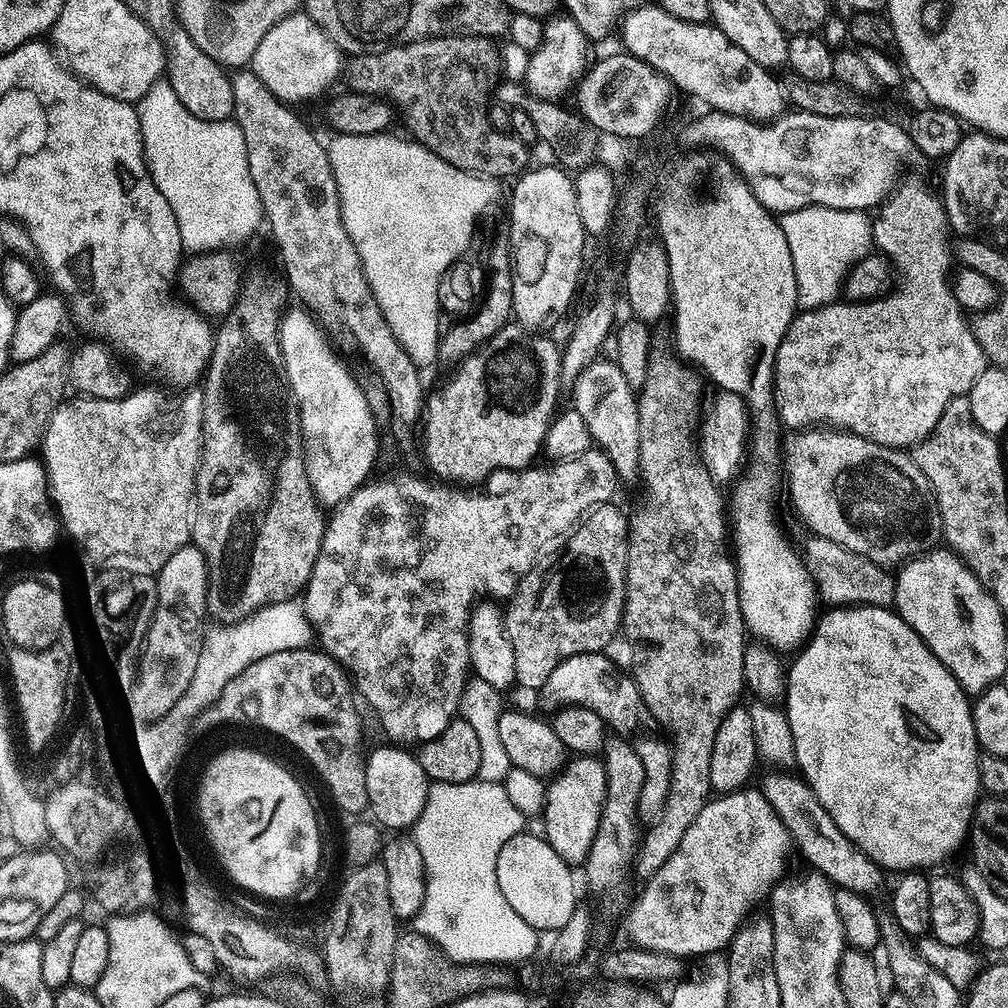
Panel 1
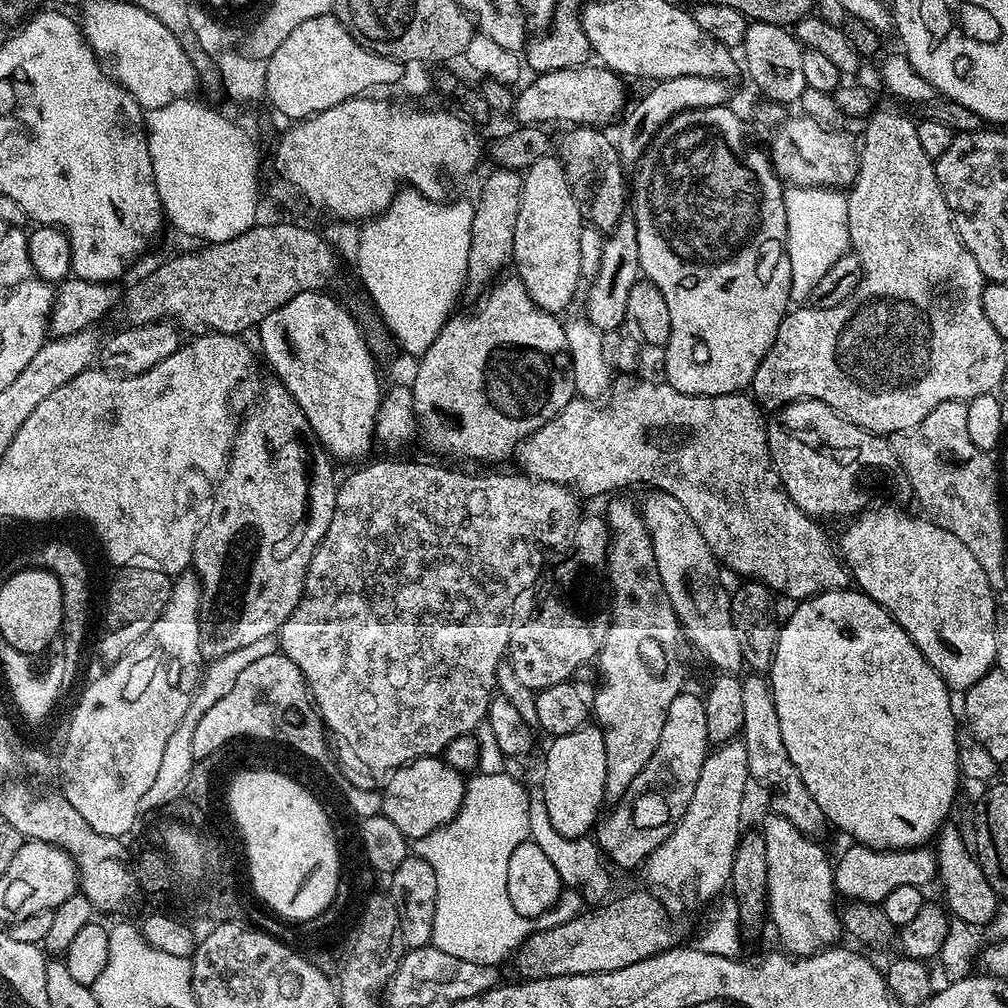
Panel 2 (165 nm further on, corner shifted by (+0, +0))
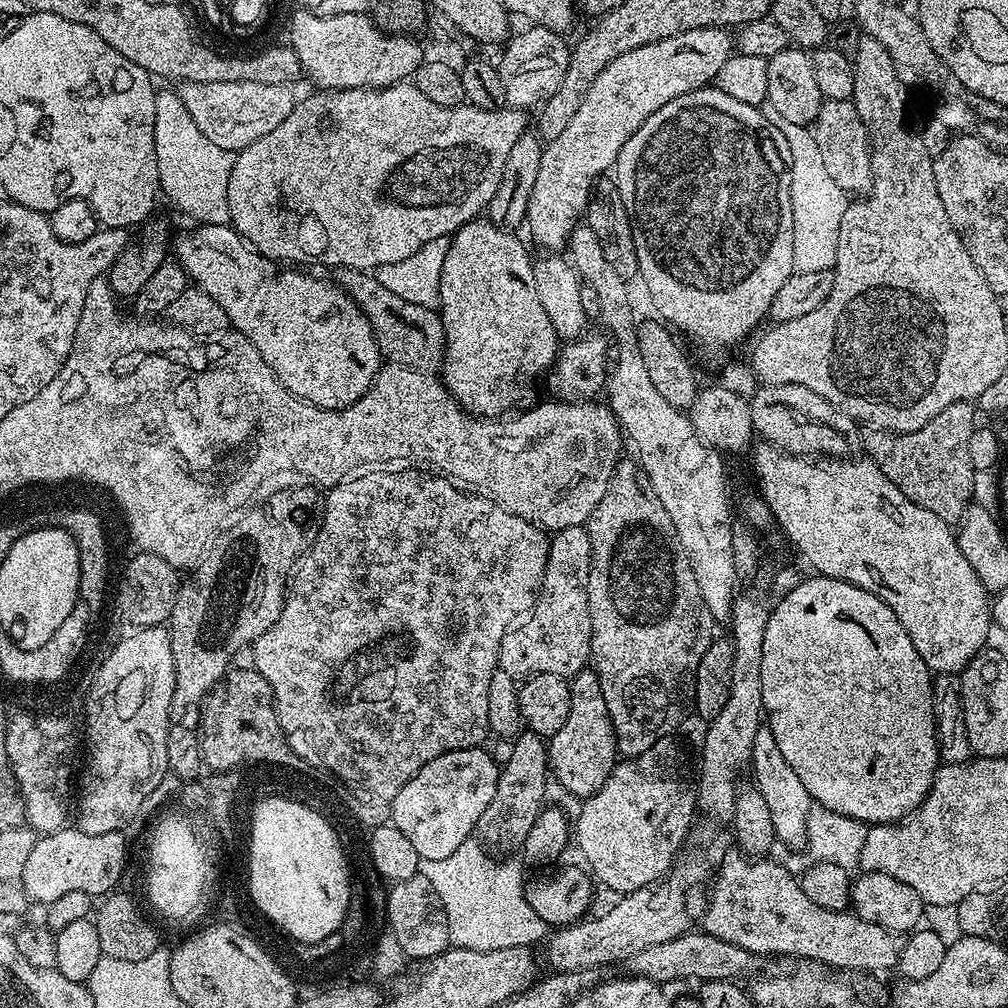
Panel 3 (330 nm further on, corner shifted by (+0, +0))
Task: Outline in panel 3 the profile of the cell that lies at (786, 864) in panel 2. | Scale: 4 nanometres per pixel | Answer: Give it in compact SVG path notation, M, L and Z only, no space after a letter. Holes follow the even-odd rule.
M761 726L754 734L750 772L756 775L755 788L762 794L762 798L766 798L766 806L770 810L770 819L774 822L777 841L781 845L784 843L788 848L807 849L806 818L810 814L814 801L806 786L802 786L802 778L798 778L798 774L790 770L790 762L786 762L778 741L766 726Z

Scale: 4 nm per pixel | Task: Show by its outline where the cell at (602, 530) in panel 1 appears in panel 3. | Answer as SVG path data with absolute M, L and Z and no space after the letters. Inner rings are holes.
M585 525L566 526L551 537L548 565L534 603L527 613L528 621L509 628L500 643L499 671L517 678L538 674L558 674L571 678L589 667L593 659L588 597L588 567L591 564L592 547Z

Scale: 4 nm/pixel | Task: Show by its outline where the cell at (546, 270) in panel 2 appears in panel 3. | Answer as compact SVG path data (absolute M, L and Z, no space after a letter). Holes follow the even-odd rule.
M699 28L686 30L682 34L674 34L670 38L662 38L658 42L650 42L646 46L638 46L638 50L630 50L594 78L590 90L582 98L582 106L578 106L578 114L570 121L570 126L558 134L558 138L544 144L542 166L538 166L538 179L534 181L534 194L530 194L530 206L526 228L532 231L532 236L541 244L544 250L564 250L568 247L568 238L581 223L585 215L589 195L601 174L615 165L618 154L624 143L635 134L666 102L674 102L687 92L699 88L708 88L716 79L716 75L726 64L726 60L734 53L734 40L726 28Z

